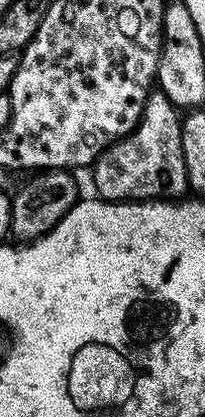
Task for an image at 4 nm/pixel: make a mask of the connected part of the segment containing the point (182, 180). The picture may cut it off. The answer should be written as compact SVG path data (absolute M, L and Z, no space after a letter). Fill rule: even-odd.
M159 91L148 94L133 133L116 141L91 166L95 196L102 201L159 201L180 199L189 192L186 159L182 159L182 117Z

